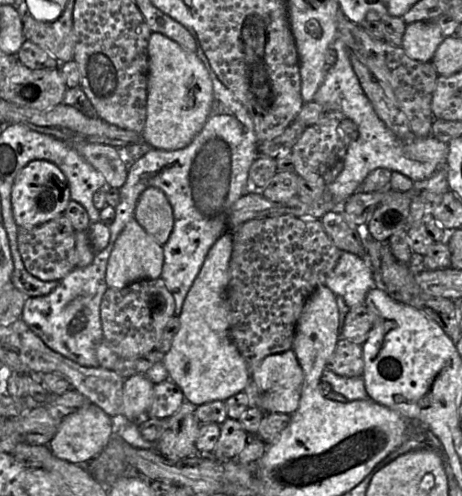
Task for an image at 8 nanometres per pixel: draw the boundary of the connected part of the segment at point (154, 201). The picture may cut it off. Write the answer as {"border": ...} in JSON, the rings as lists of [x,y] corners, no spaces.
{"border":[[[149,187],[140,195],[134,219],[157,244],[163,245],[173,229],[173,211],[165,194]]]}

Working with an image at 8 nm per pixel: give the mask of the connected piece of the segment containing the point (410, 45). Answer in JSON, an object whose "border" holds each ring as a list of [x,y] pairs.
{"border":[[[436,21],[413,22],[406,26],[401,47],[412,59],[431,62],[444,38]]]}

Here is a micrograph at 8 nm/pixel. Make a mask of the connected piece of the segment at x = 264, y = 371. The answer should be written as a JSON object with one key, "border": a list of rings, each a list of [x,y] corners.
{"border":[[[293,350],[269,355],[250,371],[264,413],[292,415],[298,408],[304,374]]]}

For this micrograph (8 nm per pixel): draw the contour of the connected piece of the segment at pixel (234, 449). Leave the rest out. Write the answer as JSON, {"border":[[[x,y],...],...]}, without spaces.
{"border":[[[227,418],[220,425],[220,435],[212,451],[218,461],[231,461],[245,446],[247,433],[239,420]]]}

